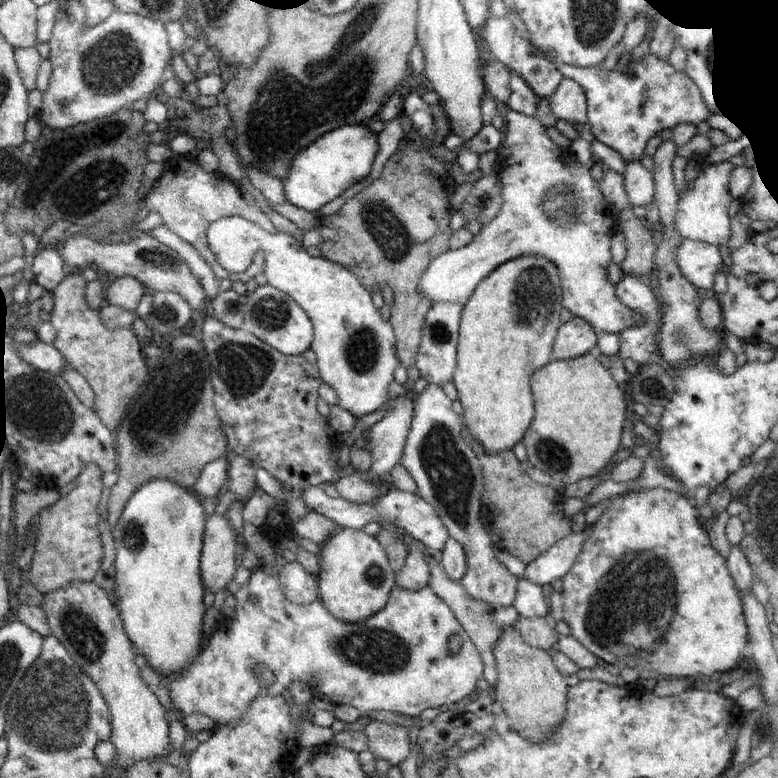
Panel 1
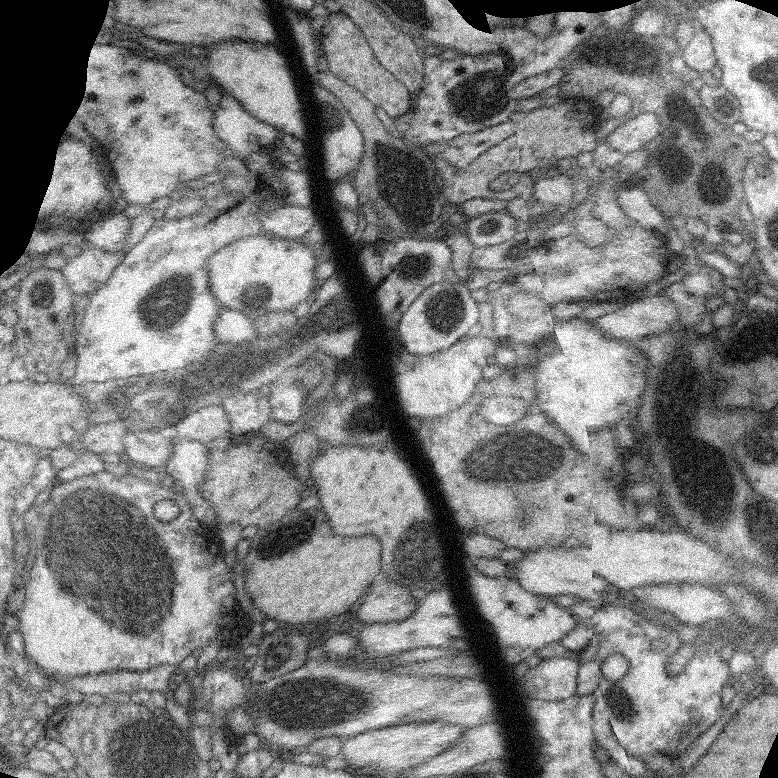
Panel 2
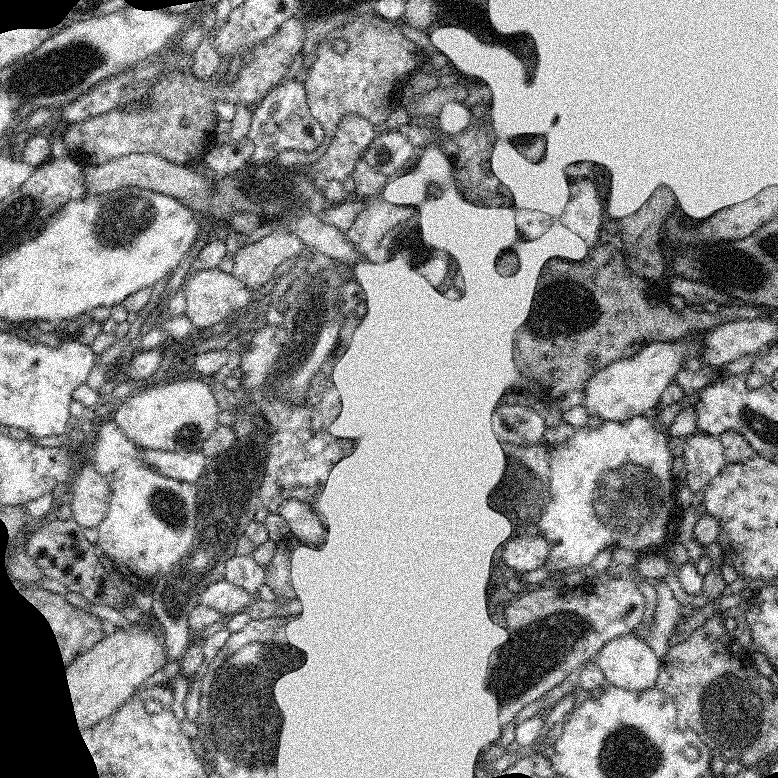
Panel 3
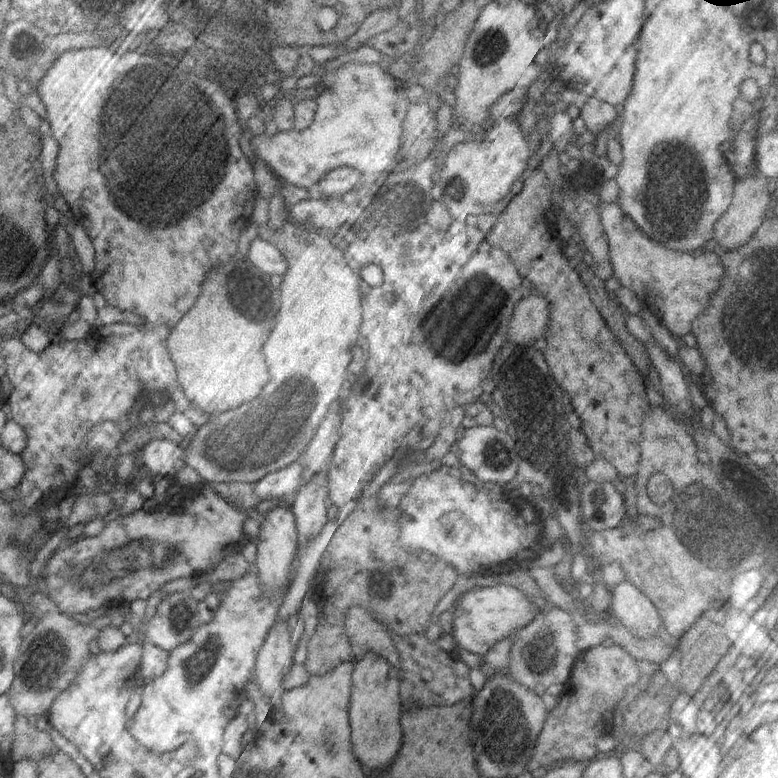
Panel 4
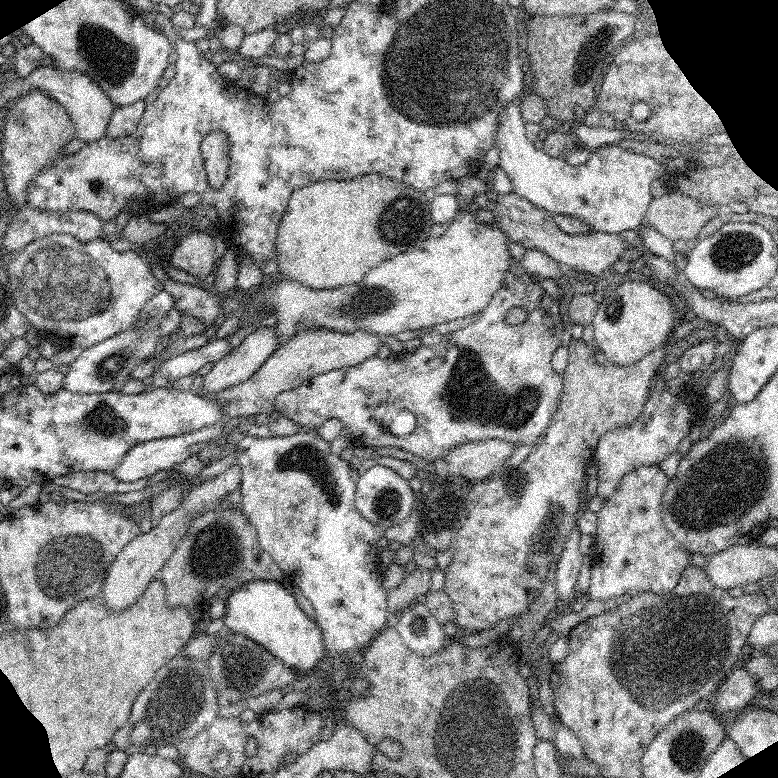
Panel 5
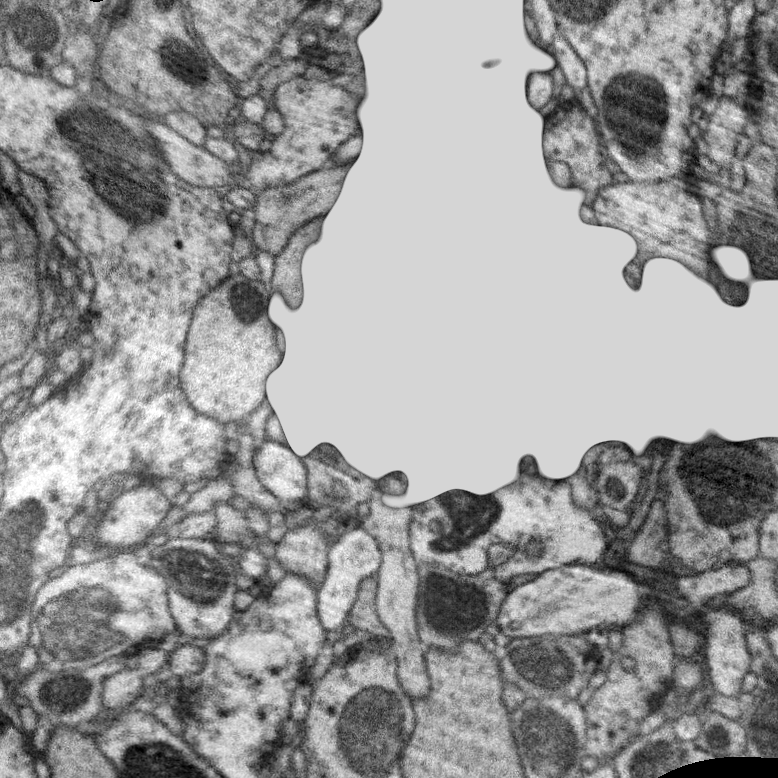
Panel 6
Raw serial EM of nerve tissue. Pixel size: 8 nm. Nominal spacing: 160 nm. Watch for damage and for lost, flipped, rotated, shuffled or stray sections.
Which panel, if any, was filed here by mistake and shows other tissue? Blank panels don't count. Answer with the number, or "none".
none

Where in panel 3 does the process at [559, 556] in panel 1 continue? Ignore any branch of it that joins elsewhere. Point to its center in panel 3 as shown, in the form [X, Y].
[245, 571]

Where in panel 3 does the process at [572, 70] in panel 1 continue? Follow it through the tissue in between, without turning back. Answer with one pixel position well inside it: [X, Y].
[771, 520]

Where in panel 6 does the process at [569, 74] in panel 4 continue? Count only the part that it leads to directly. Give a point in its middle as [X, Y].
[574, 70]

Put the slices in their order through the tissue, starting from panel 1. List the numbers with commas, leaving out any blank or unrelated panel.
1, 2, 3, 4, 5, 6

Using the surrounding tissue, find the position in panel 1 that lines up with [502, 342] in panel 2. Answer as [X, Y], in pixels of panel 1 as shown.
[279, 249]

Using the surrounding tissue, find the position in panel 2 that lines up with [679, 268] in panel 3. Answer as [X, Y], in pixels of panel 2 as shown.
[682, 477]

